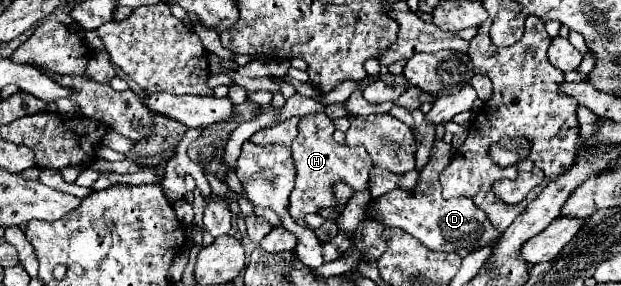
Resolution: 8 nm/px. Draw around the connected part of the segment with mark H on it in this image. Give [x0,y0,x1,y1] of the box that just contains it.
[290,113,371,219]

